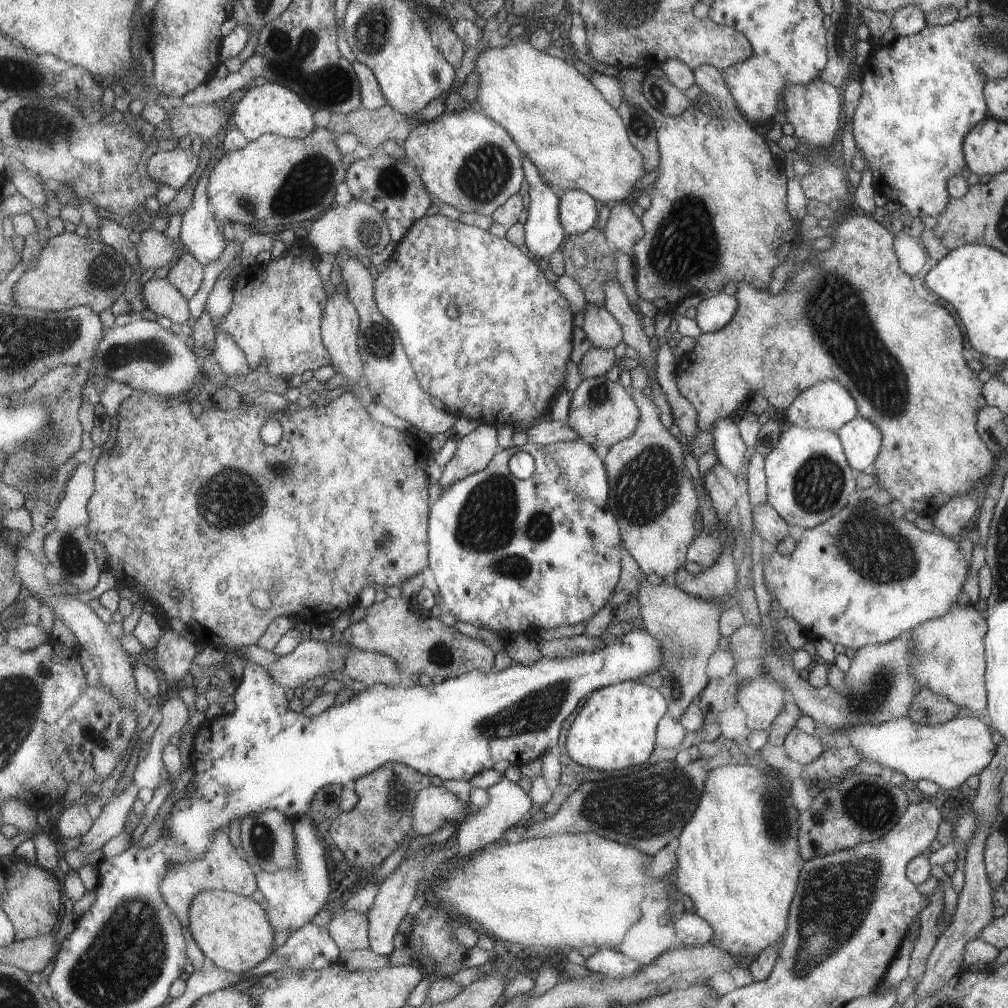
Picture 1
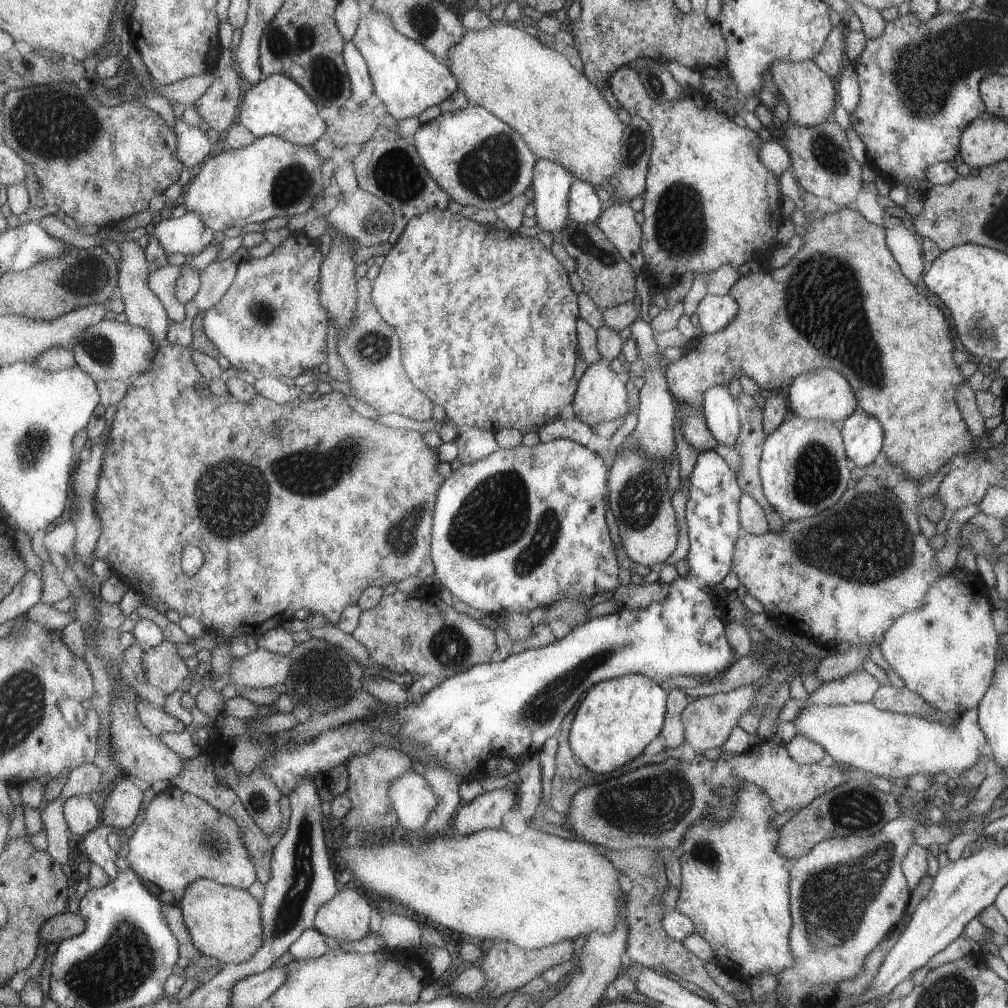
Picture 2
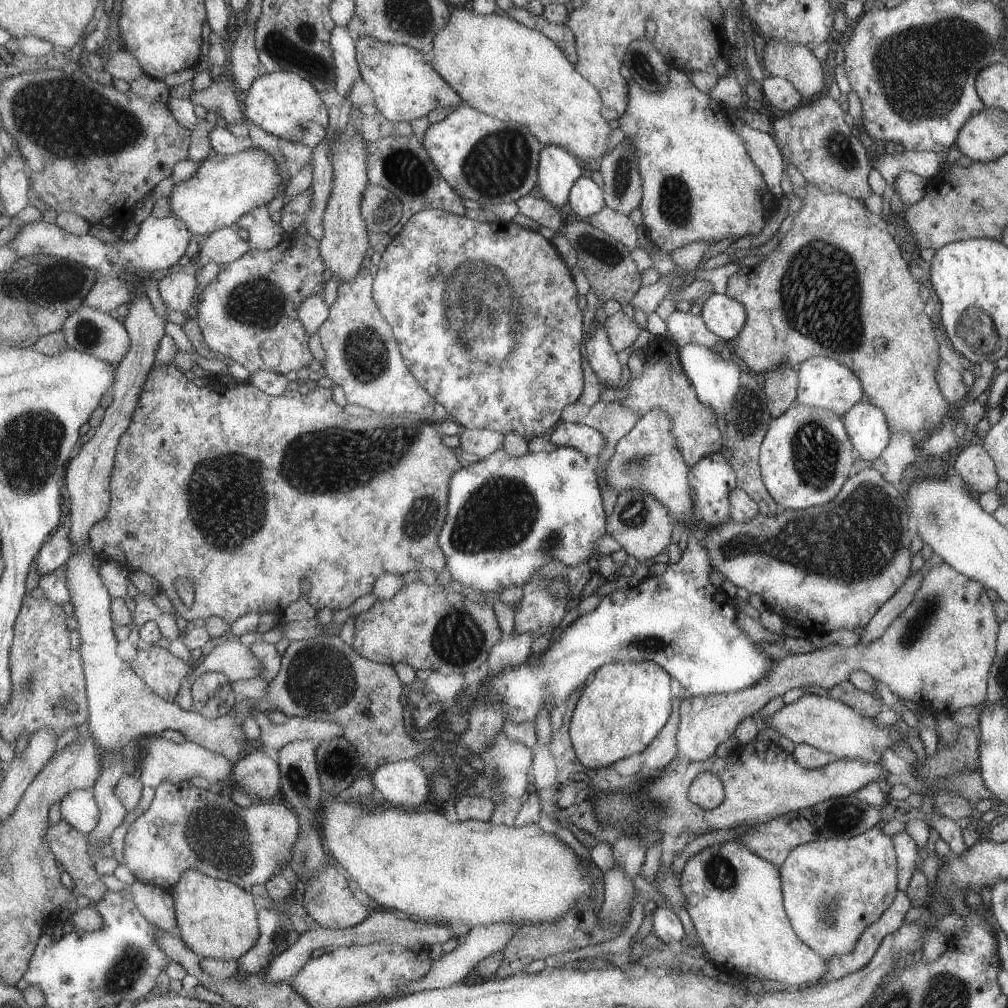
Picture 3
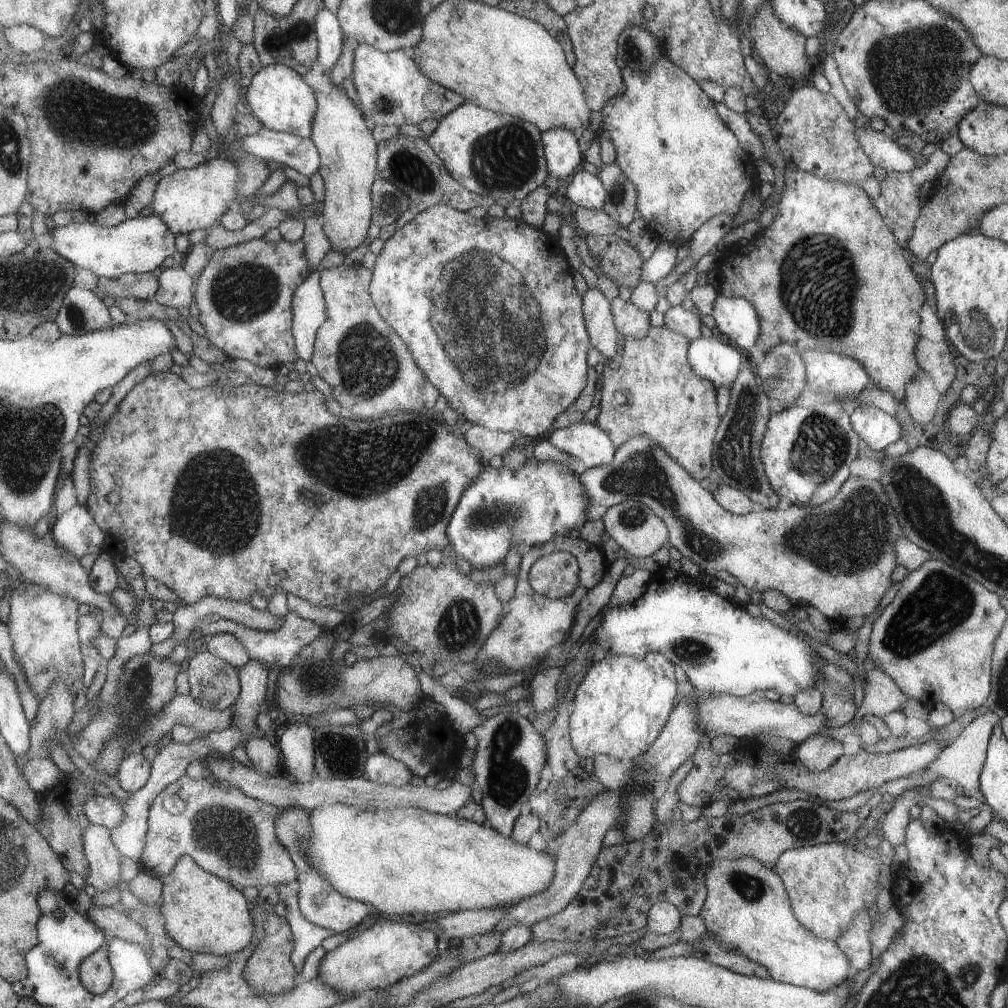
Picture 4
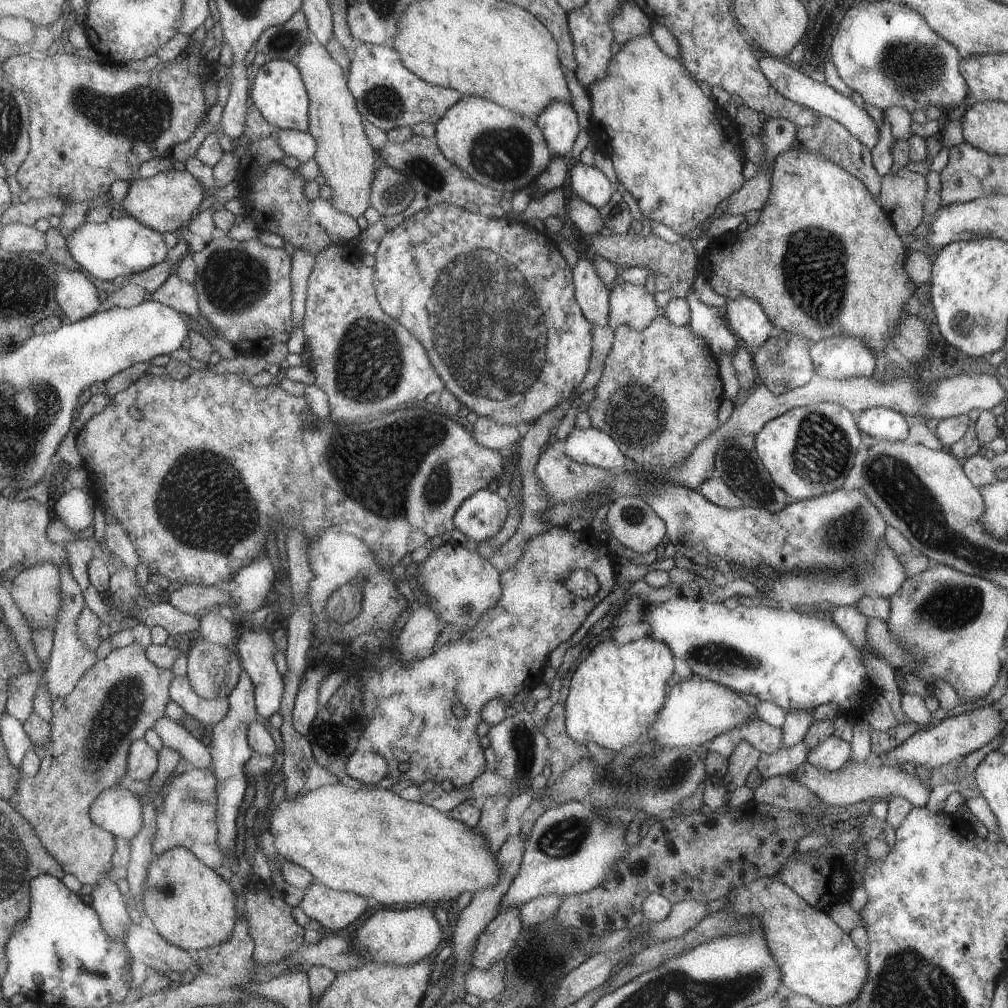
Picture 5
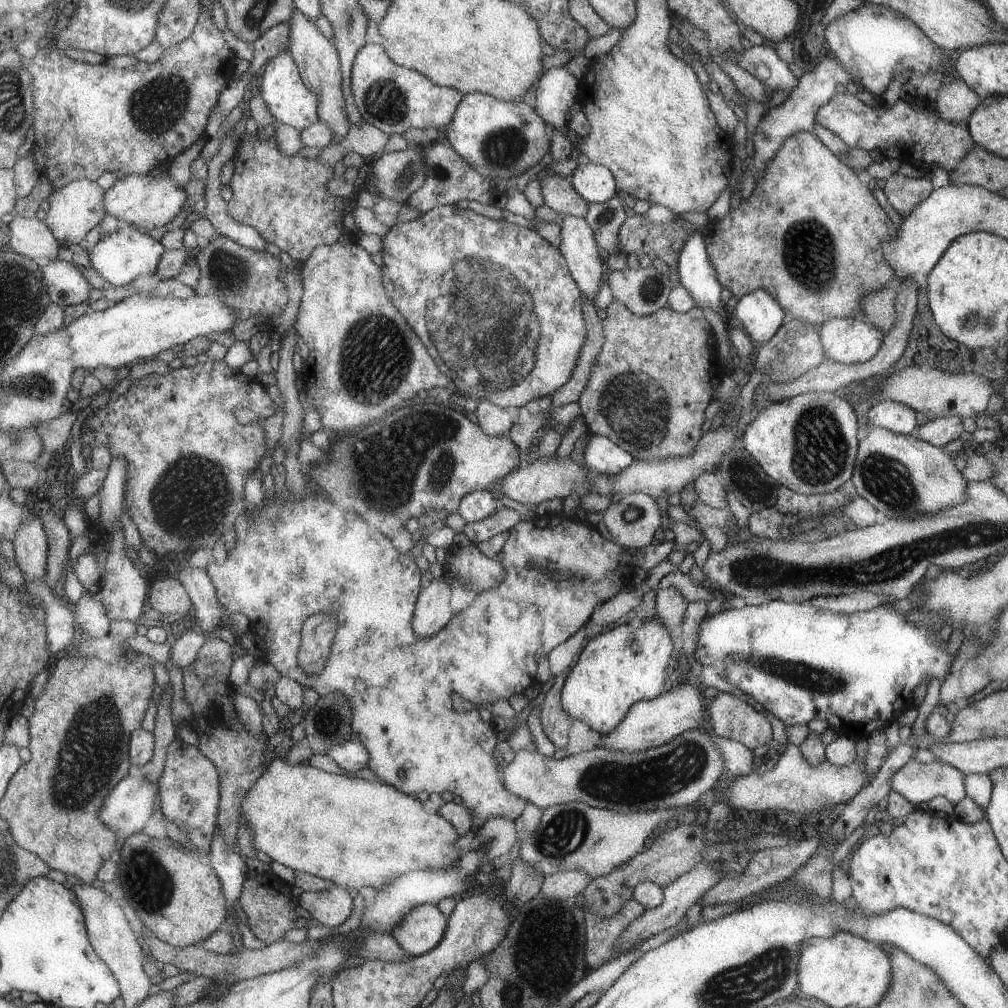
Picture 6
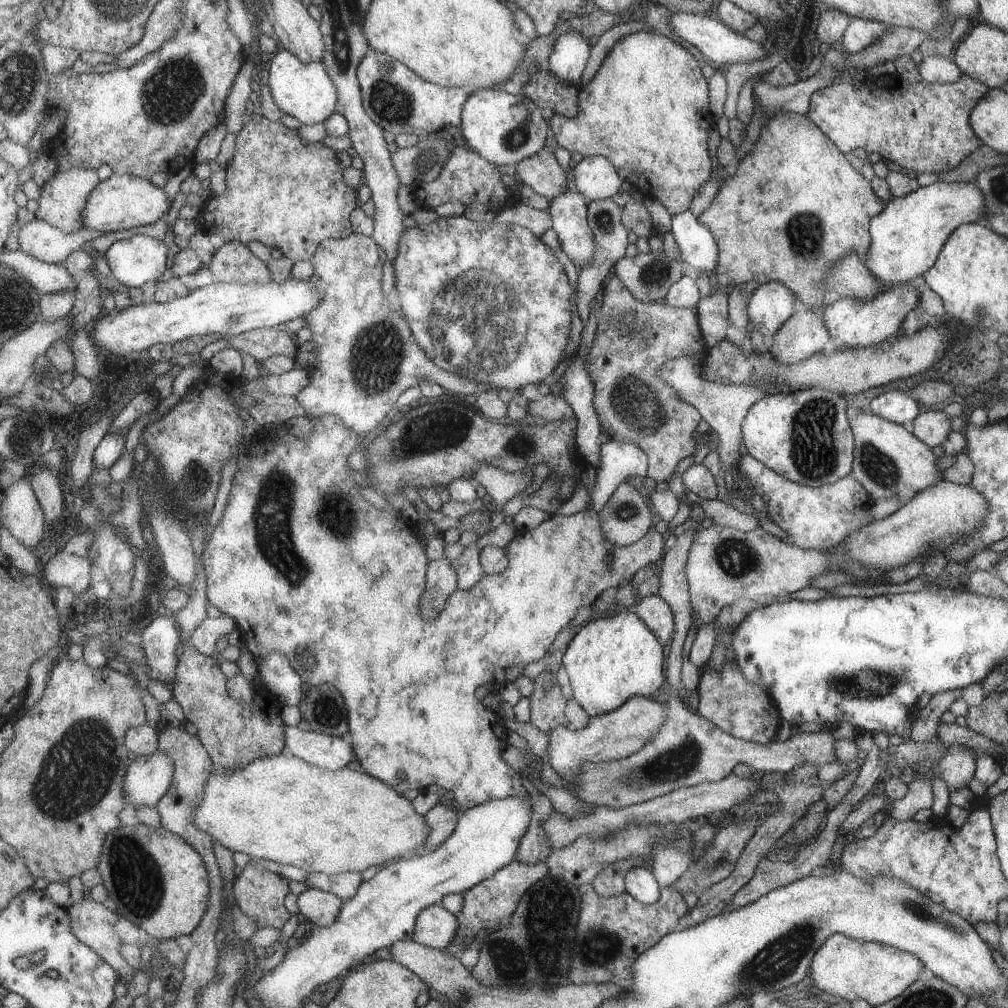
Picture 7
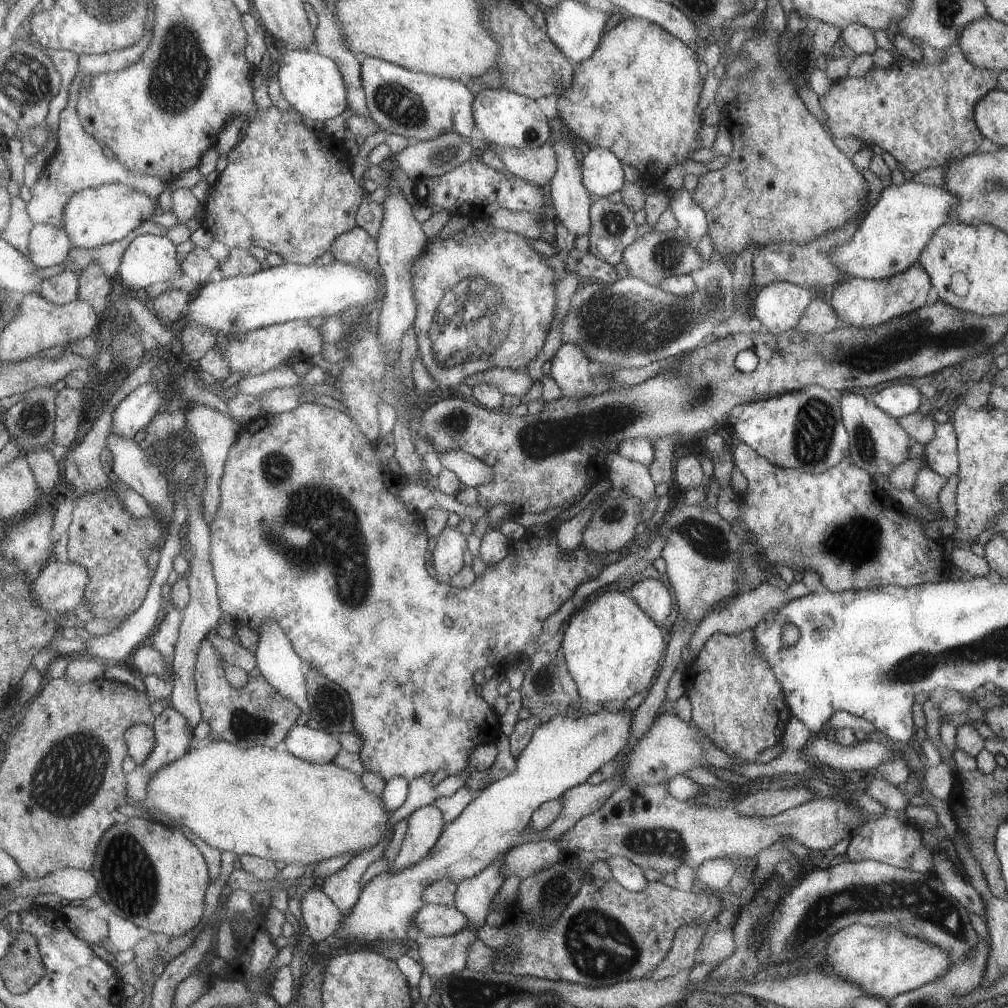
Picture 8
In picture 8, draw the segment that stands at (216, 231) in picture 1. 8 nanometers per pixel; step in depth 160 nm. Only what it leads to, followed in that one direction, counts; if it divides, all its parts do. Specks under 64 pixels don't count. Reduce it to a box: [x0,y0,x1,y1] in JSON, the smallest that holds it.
[119,236,185,290]

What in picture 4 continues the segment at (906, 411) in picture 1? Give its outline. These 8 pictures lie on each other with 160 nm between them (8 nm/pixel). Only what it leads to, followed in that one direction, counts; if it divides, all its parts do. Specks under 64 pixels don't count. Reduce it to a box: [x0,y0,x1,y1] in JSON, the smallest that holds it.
[717,162,925,402]

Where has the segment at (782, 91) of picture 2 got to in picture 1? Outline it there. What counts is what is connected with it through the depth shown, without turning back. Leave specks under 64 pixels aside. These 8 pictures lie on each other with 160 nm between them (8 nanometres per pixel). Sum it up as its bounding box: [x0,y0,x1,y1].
[782,78,841,149]

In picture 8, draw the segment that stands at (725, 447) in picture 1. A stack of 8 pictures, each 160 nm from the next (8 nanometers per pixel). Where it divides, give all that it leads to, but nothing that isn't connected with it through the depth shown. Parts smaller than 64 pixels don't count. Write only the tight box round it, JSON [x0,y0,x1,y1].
[668,187,708,239]

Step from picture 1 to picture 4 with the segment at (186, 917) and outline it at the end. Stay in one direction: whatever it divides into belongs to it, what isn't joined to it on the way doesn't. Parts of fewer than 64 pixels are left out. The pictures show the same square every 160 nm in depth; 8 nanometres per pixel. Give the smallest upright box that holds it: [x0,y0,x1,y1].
[139,774,298,888]

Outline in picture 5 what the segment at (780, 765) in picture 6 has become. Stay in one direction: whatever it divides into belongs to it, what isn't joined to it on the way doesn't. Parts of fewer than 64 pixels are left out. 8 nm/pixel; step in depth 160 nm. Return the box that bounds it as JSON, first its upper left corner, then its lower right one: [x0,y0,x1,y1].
[792,714,931,808]

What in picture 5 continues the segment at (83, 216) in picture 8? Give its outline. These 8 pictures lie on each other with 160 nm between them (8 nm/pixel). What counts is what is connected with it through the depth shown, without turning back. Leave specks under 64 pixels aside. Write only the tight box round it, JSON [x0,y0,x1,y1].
[122,169,206,233]

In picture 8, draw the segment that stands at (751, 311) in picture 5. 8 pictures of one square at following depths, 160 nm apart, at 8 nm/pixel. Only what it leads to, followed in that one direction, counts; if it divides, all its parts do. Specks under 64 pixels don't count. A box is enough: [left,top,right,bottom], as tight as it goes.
[751,281,815,336]

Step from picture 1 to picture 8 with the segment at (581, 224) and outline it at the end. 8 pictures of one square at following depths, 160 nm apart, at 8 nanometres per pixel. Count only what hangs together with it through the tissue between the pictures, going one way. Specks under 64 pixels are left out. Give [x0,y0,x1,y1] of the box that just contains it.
[581,147,624,197]

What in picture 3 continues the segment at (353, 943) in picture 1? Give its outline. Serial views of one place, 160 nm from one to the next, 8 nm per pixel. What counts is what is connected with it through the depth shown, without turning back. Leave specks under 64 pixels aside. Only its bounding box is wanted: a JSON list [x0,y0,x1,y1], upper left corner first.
[303,861,367,930]

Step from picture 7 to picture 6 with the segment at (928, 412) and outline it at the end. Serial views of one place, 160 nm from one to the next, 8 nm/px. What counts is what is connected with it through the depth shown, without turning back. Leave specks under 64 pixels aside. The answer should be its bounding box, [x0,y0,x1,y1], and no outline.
[915,416,963,447]

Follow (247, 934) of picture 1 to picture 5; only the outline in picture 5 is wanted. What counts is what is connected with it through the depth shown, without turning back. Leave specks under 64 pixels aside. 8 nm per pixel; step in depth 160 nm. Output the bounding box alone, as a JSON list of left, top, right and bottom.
[142,847,238,951]

